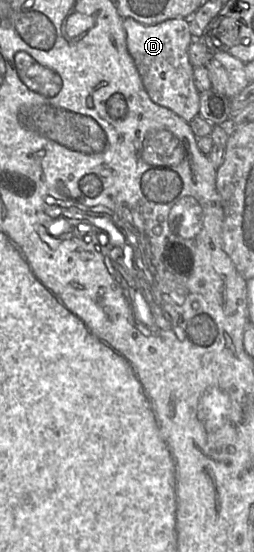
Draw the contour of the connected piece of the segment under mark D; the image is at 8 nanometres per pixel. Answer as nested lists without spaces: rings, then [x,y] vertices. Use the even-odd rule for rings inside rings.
[[[124,18],[122,25],[127,49],[151,100],[189,123],[199,114],[200,95],[194,85],[193,66],[188,56],[188,48],[194,41],[189,19],[173,18],[155,25],[144,25],[132,18]]]

